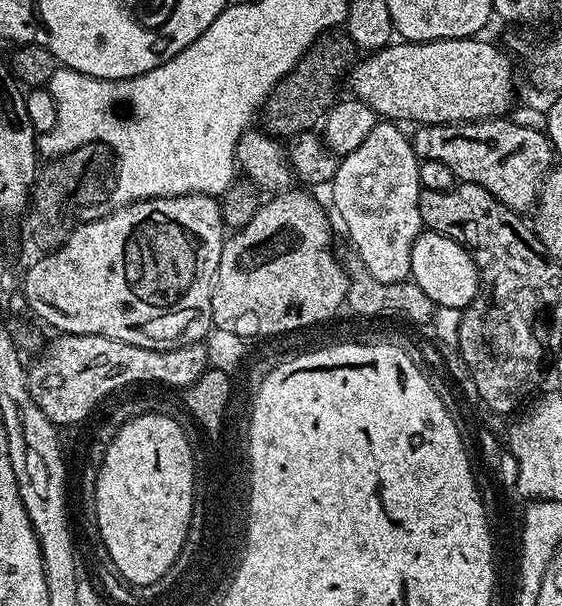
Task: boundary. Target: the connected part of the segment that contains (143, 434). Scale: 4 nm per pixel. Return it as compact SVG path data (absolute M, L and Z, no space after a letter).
M143 414L137 418L132 418L118 432L118 436L114 436L106 456L98 464L99 470L97 472L96 484L97 526L100 529L101 540L105 544L106 558L107 561L113 562L111 565L114 567L114 570L124 576L136 588L140 585L154 584L155 581L167 574L167 570L174 564L174 560L178 558L178 554L182 550L184 541L187 538L187 532L191 527L192 506L195 504L198 475L192 459L189 435L186 431L184 432L183 428L176 421L175 417L166 414Z

